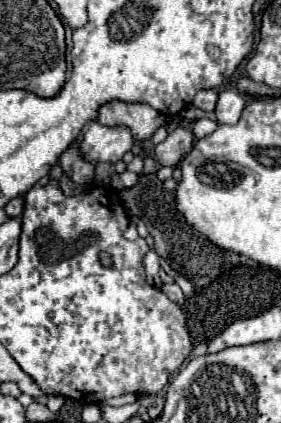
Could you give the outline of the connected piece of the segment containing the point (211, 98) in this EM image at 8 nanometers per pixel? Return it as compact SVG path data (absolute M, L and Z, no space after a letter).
M199 90L193 104L205 112L213 112L213 108L217 104L217 90Z

